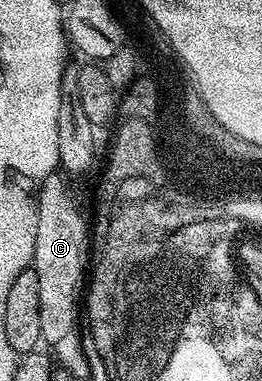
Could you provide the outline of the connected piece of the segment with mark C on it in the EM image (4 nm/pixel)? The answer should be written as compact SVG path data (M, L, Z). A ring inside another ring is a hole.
M60 174L46 177L38 189L36 197L36 241L31 267L38 274L38 291L40 302L40 321L42 322L41 341L45 345L56 344L64 340L76 328L76 319L82 316L82 297L86 292L86 269L90 264L90 224L84 221L82 213L76 209L72 196L68 193L68 184Z

